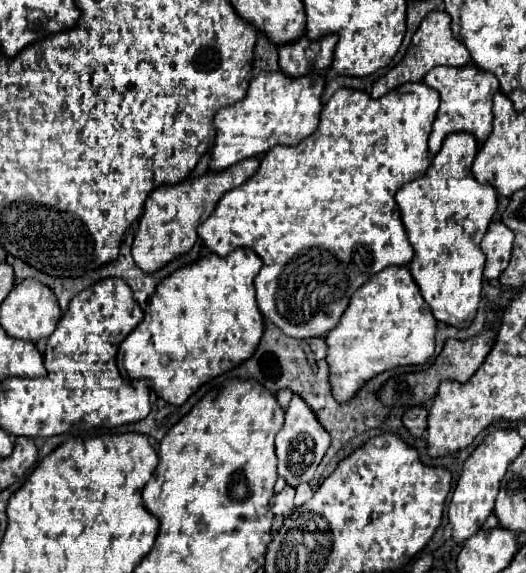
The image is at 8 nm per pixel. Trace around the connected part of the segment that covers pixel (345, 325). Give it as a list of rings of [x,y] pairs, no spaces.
[[[407,266],[385,268],[371,276],[351,298],[337,328],[327,334],[327,364],[337,400],[349,400],[373,376],[409,364],[425,364],[435,352],[437,320],[427,308]]]

